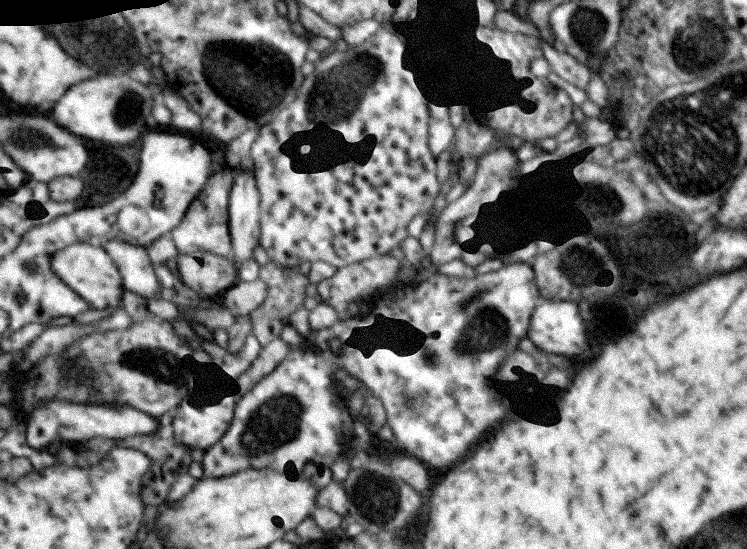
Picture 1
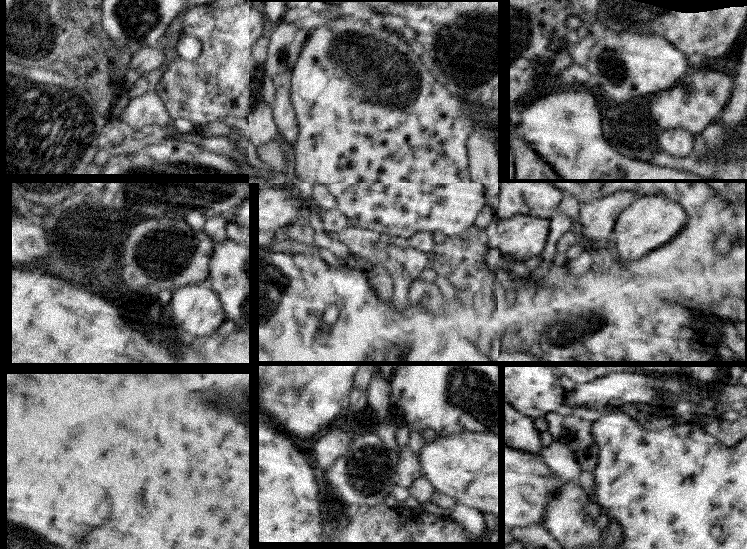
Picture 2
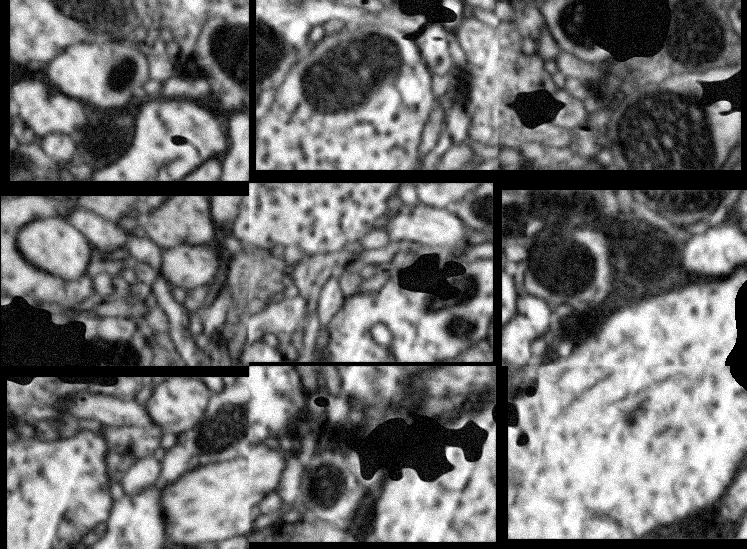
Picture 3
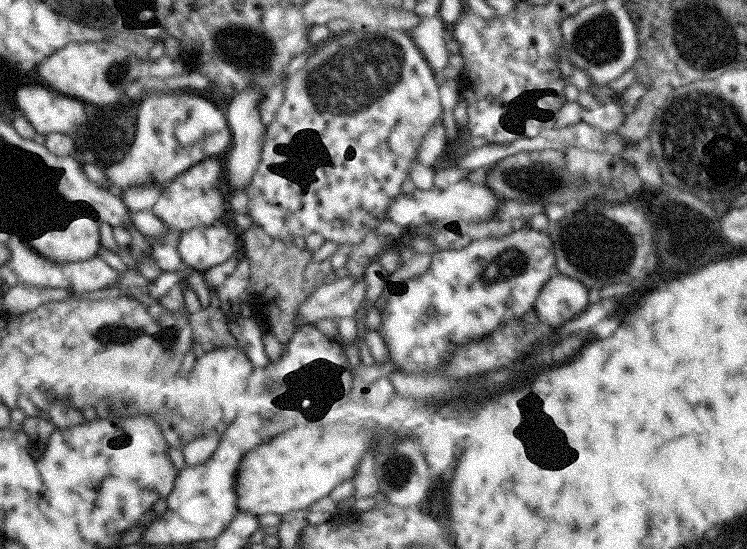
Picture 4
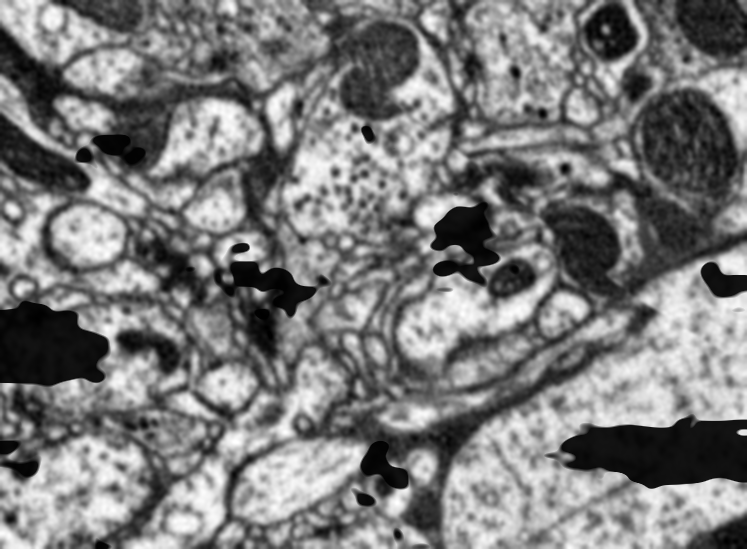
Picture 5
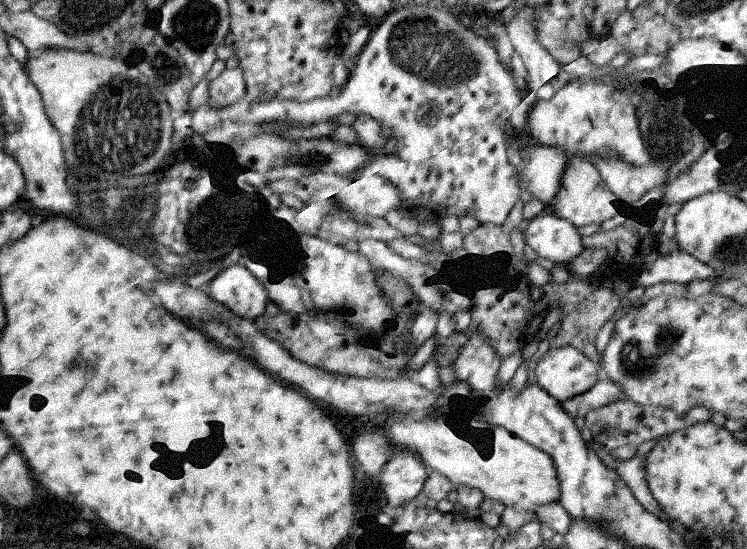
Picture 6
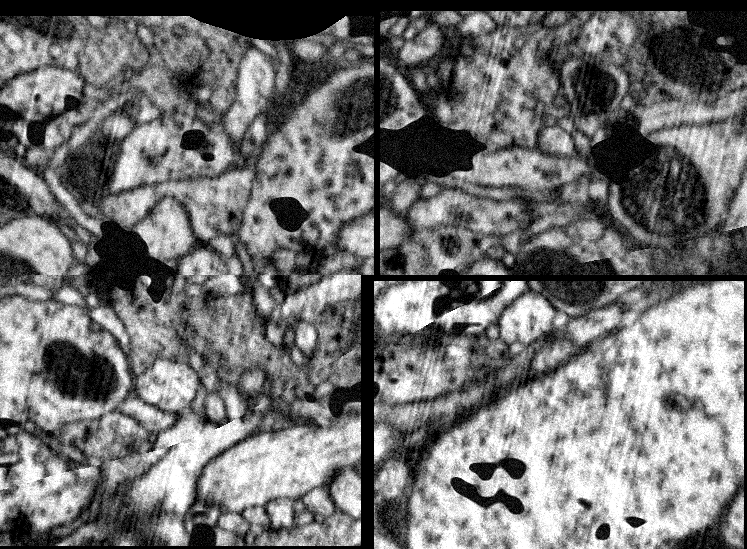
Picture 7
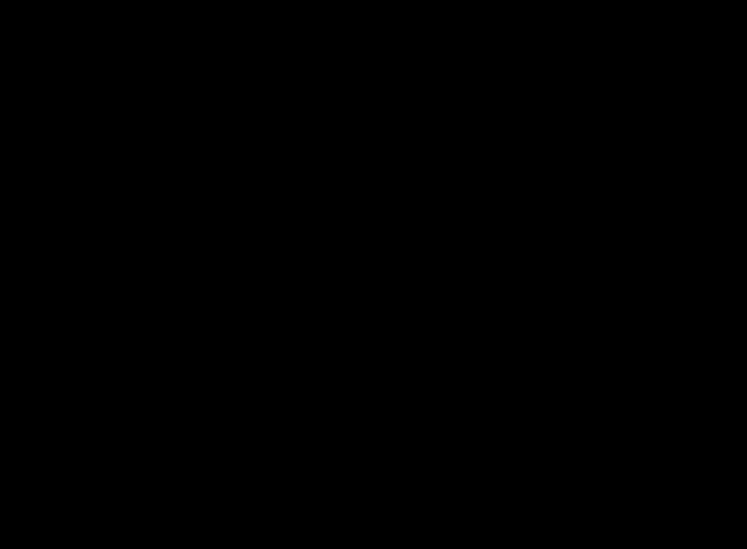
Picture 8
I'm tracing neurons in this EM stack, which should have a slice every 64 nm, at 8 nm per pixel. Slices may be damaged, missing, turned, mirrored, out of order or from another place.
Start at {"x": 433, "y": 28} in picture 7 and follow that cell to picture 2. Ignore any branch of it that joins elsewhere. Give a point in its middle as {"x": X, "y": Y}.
{"x": 285, "y": 39}

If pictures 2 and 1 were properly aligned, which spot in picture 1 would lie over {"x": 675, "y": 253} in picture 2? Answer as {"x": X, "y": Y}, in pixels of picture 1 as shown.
{"x": 54, "y": 297}

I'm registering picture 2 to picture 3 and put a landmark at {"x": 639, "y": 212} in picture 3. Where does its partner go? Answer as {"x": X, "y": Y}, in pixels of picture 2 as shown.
{"x": 91, "y": 195}

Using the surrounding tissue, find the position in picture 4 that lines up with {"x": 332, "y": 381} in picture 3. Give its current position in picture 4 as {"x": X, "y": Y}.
{"x": 383, "y": 365}

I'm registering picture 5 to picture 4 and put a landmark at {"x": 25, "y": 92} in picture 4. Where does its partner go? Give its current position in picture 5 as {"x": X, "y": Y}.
{"x": 57, "y": 97}

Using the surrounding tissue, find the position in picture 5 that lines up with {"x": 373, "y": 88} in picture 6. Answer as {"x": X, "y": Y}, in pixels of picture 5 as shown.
{"x": 430, "y": 100}

